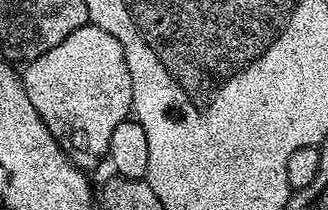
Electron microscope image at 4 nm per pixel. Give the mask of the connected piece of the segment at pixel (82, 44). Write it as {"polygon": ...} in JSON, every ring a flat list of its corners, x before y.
{"polygon":[[89,24,70,32,62,44,54,44,50,52,42,52,27,63,22,77,30,104,38,108,38,116,73,164,88,172,91,166,103,163,114,128,129,121,132,114,132,81,122,44,110,32]]}

